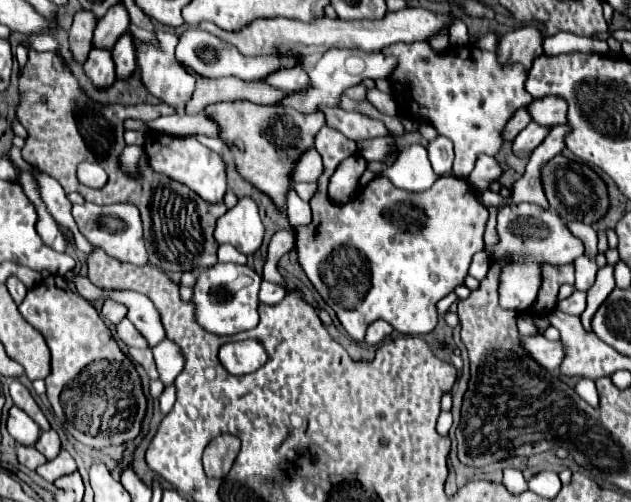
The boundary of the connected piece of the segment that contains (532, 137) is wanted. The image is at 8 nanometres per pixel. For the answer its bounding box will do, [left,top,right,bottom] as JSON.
[513,123,551,157]

